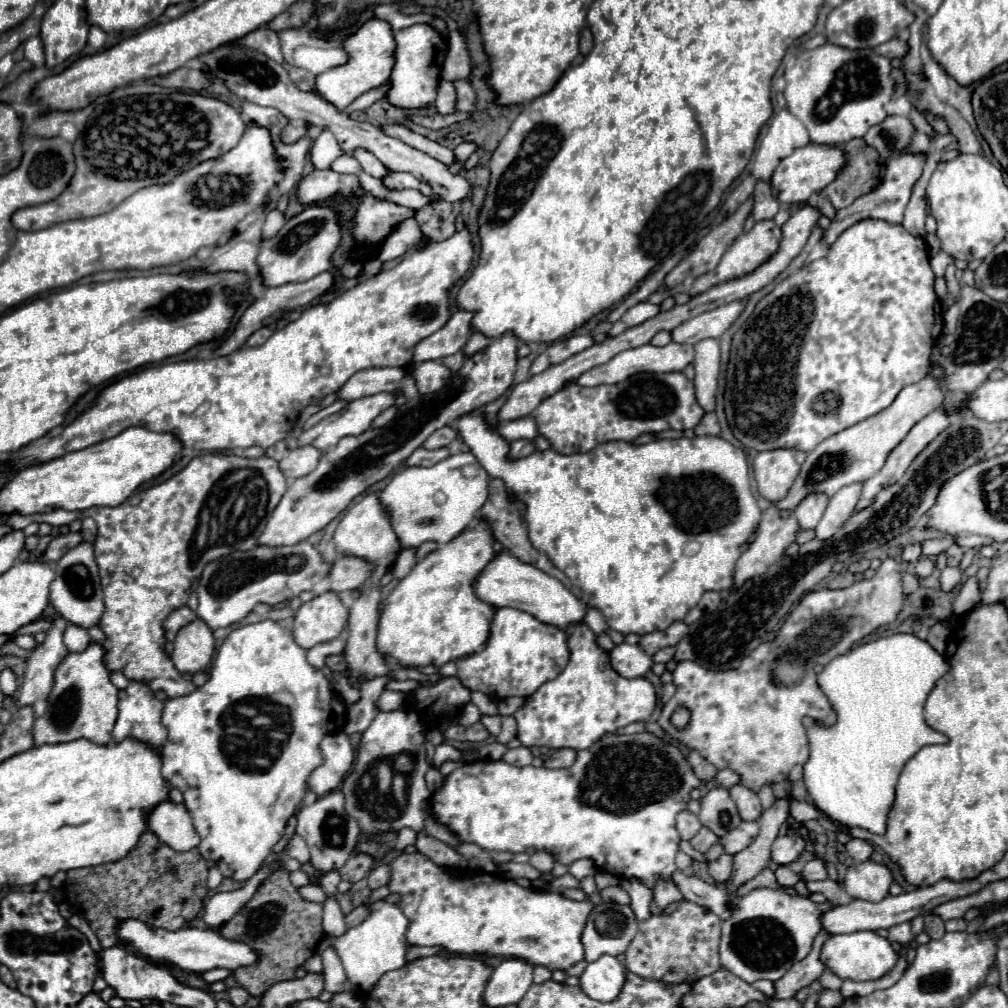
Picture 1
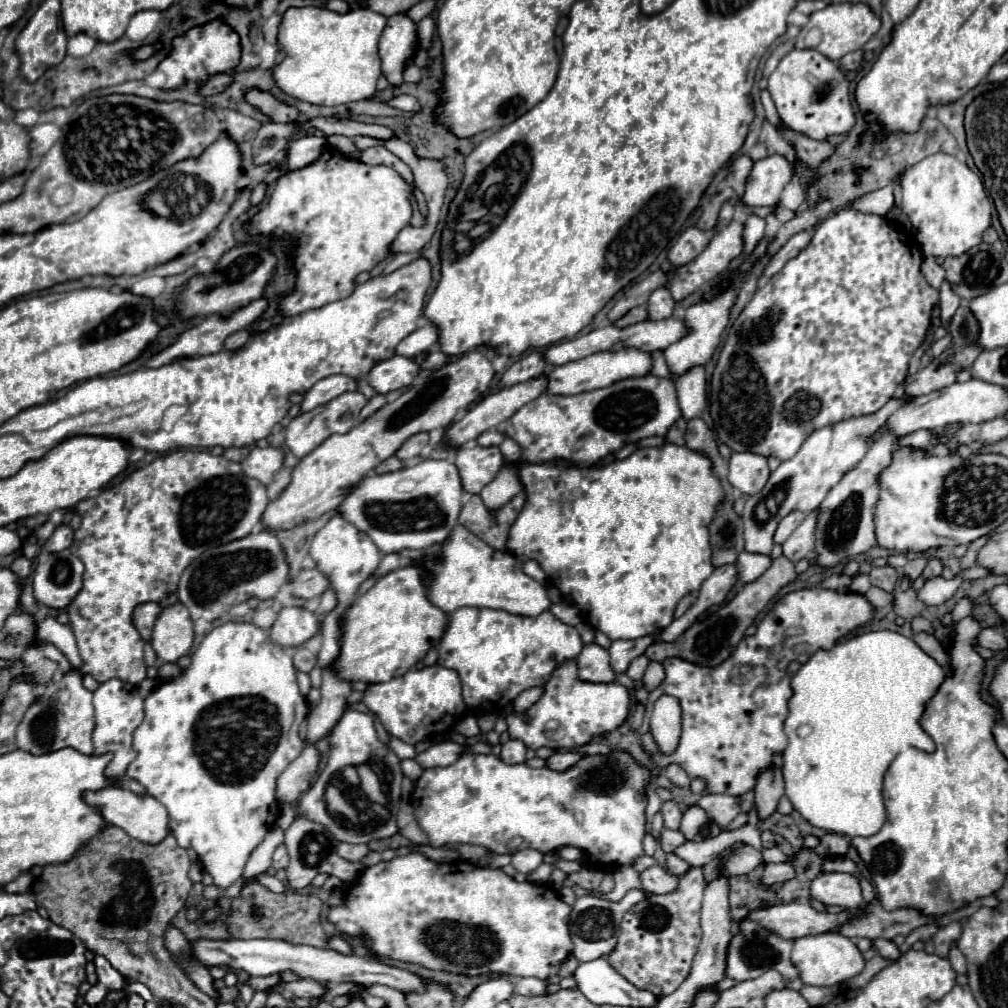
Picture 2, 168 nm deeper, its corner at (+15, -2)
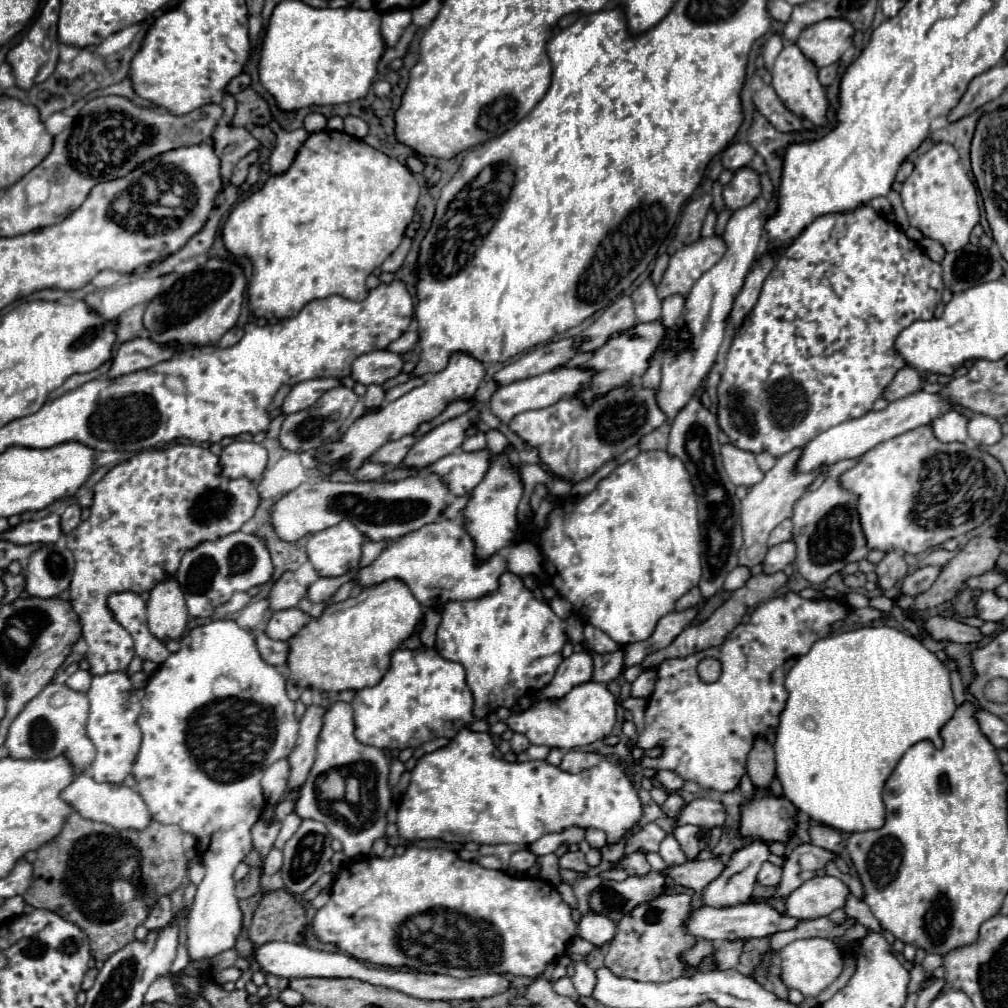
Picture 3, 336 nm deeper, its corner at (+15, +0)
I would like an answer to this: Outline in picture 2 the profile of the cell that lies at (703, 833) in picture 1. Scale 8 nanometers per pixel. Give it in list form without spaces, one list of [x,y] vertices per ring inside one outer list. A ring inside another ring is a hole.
[[[663,830],[661,834],[661,846],[665,852],[673,852],[677,846],[681,846],[681,842],[687,842],[687,838],[677,830]]]

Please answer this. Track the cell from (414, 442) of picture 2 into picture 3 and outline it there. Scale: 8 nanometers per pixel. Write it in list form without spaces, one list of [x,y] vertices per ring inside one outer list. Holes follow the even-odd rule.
[[[403,436],[399,440],[387,442],[385,446],[381,446],[373,456],[369,456],[369,462],[375,464],[385,464],[385,466],[399,466],[405,458],[405,454],[409,452],[409,448],[417,442],[415,436]]]

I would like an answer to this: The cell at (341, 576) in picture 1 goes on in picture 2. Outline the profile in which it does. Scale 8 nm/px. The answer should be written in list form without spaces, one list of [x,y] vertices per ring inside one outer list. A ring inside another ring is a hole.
[[[317,568],[301,570],[291,584],[293,584],[293,596],[305,598],[305,600],[321,596],[327,588],[331,588],[329,578],[325,574],[321,574],[321,570],[317,570]]]

